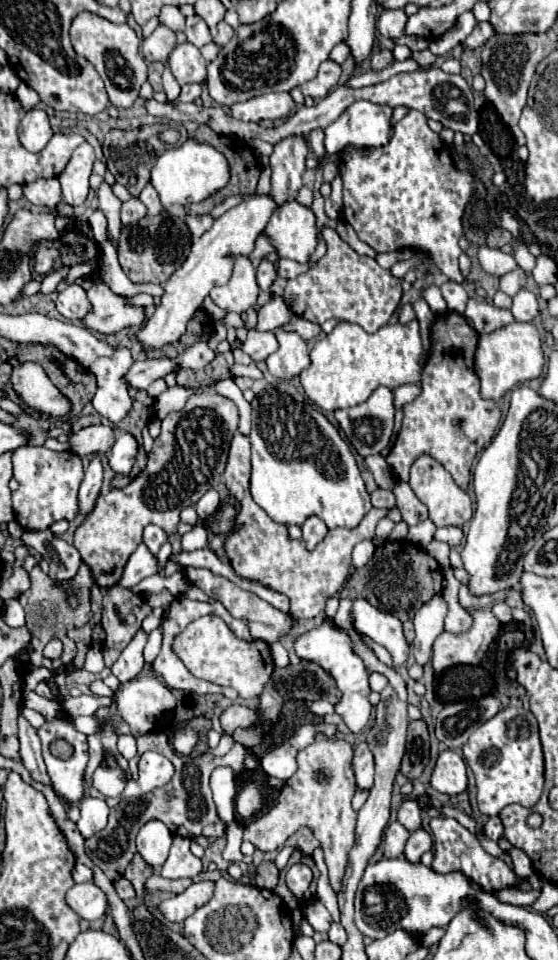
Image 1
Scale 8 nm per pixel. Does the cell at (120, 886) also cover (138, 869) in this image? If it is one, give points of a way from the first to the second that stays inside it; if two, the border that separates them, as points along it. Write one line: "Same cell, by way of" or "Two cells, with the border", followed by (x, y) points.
Two cells, with the border (124, 877), (133, 884), (136, 897)

